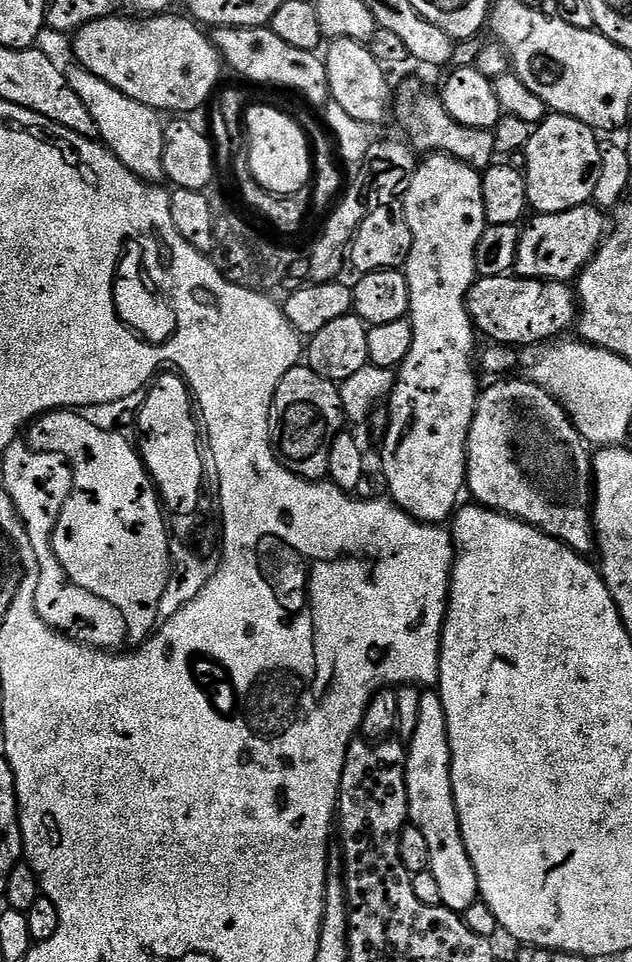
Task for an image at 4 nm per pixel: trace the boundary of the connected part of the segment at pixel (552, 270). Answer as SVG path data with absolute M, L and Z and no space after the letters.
M589 202L565 212L533 215L533 220L529 219L523 225L520 234L515 275L523 276L526 280L575 281L580 271L592 261L606 235L604 216L594 205Z

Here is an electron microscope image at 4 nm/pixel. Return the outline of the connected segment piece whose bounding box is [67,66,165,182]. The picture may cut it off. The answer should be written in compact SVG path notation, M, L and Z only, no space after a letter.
M69 67L67 74L70 86L74 86L74 94L78 94L86 110L90 110L90 118L94 118L96 131L104 147L109 148L141 180L163 181L165 121L161 113L155 112L150 106L142 106L142 102L134 102L134 98L126 98L122 90L114 90L110 82L102 82L102 78L90 74L82 67Z

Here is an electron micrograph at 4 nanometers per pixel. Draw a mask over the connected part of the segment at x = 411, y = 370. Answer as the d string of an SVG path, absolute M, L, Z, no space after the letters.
M425 155L409 178L402 203L406 226L410 226L412 235L410 254L402 271L410 286L407 319L412 321L414 342L410 346L410 354L406 354L399 366L396 384L386 404L388 427L382 433L384 449L380 452L380 464L388 479L387 495L396 507L423 524L443 525L457 511L456 499L466 488L468 435L482 391L482 384L476 381L478 364L472 361L478 333L468 313L468 291L478 279L474 250L478 250L478 238L482 238L488 224L486 206L482 202L482 175L452 156Z

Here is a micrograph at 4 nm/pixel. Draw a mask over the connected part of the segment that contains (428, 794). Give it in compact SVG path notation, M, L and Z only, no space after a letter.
M421 691L418 726L407 741L408 761L404 767L404 781L408 795L408 818L411 827L422 830L430 850L428 871L434 874L442 894L442 905L457 914L470 910L480 900L478 874L470 862L466 842L458 822L452 789L452 751L448 741L446 706L442 706L439 691Z

